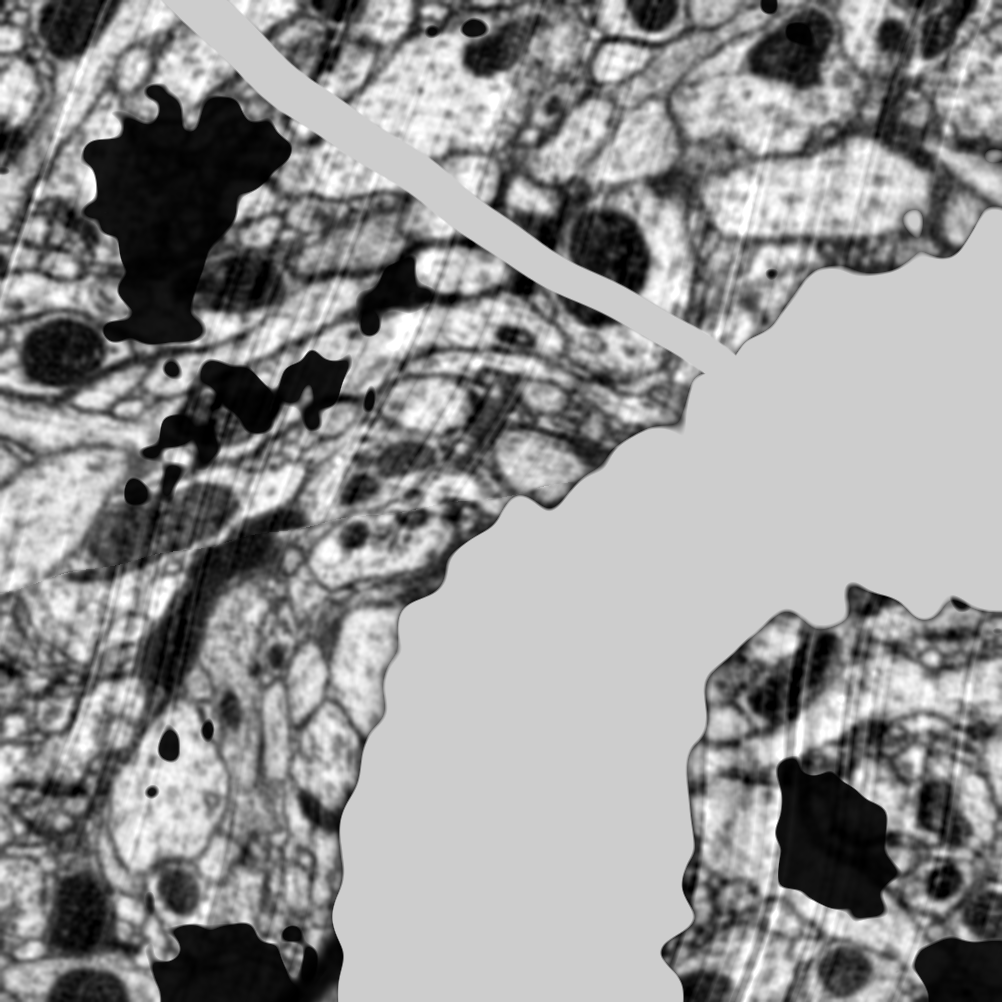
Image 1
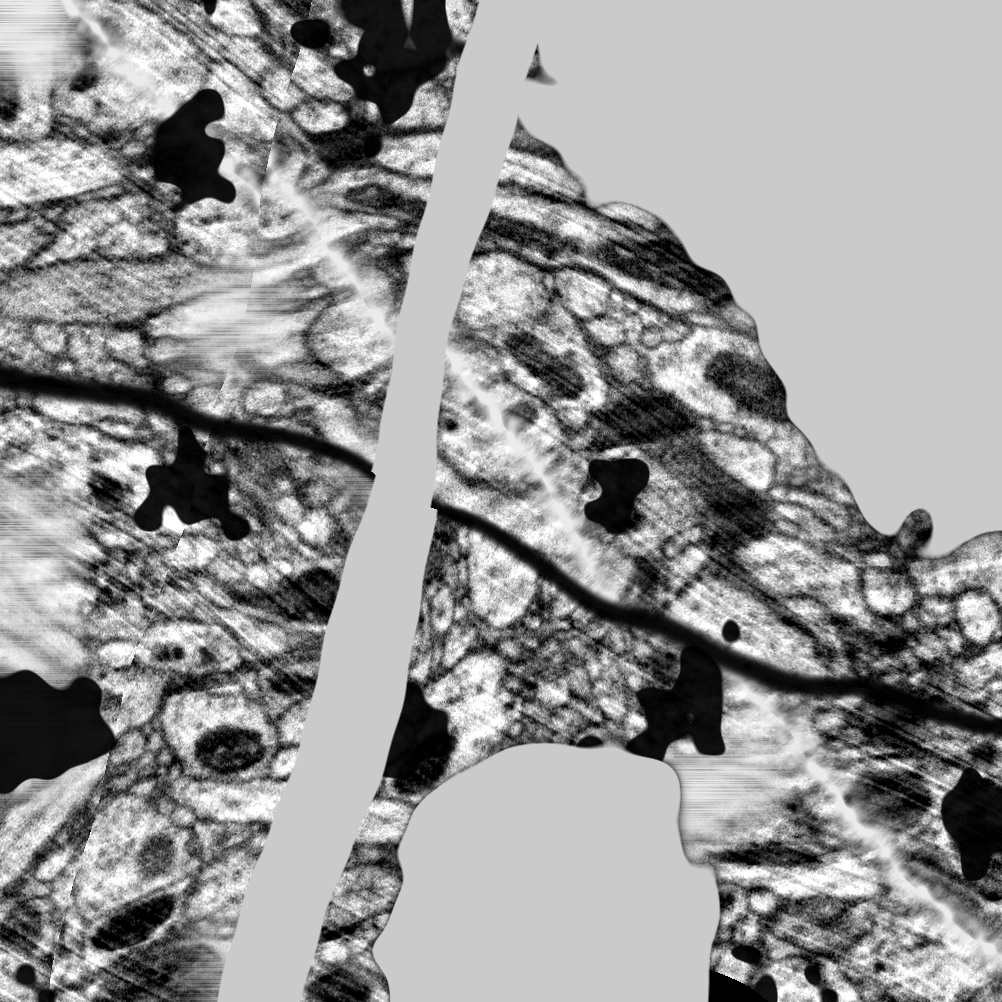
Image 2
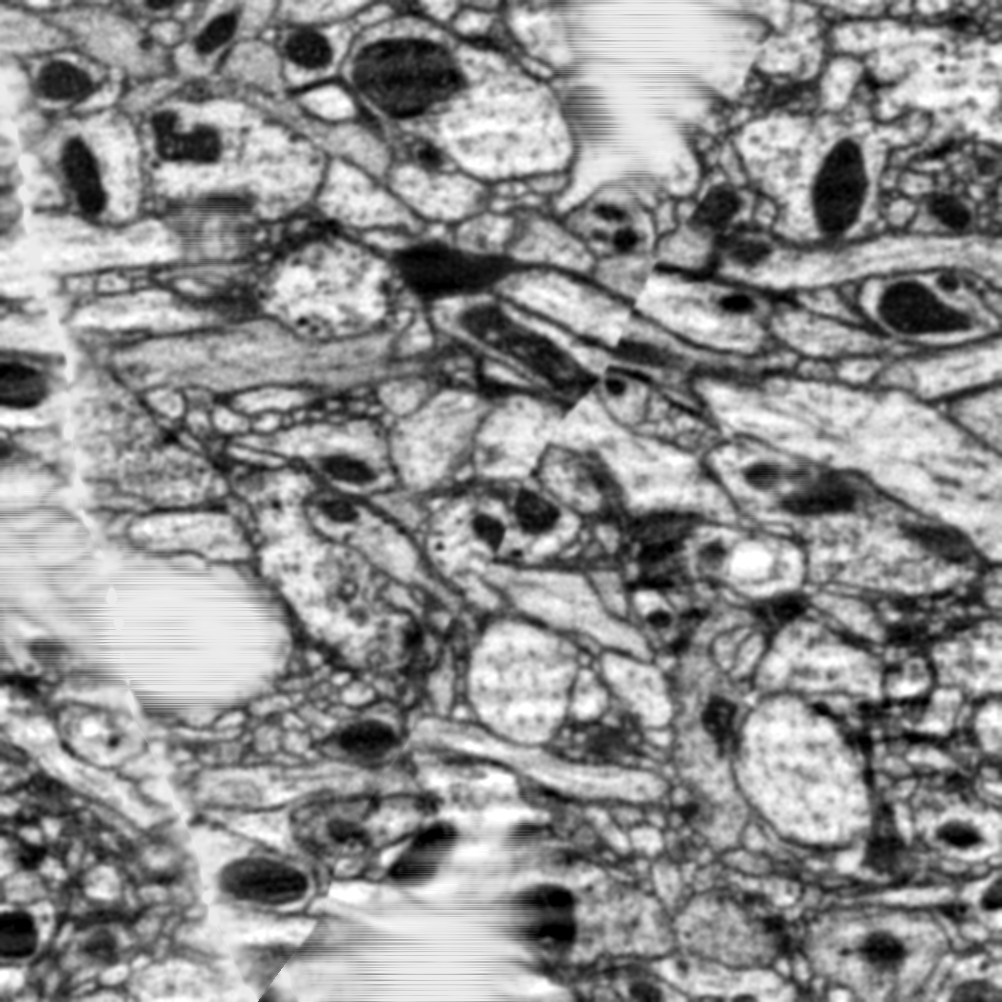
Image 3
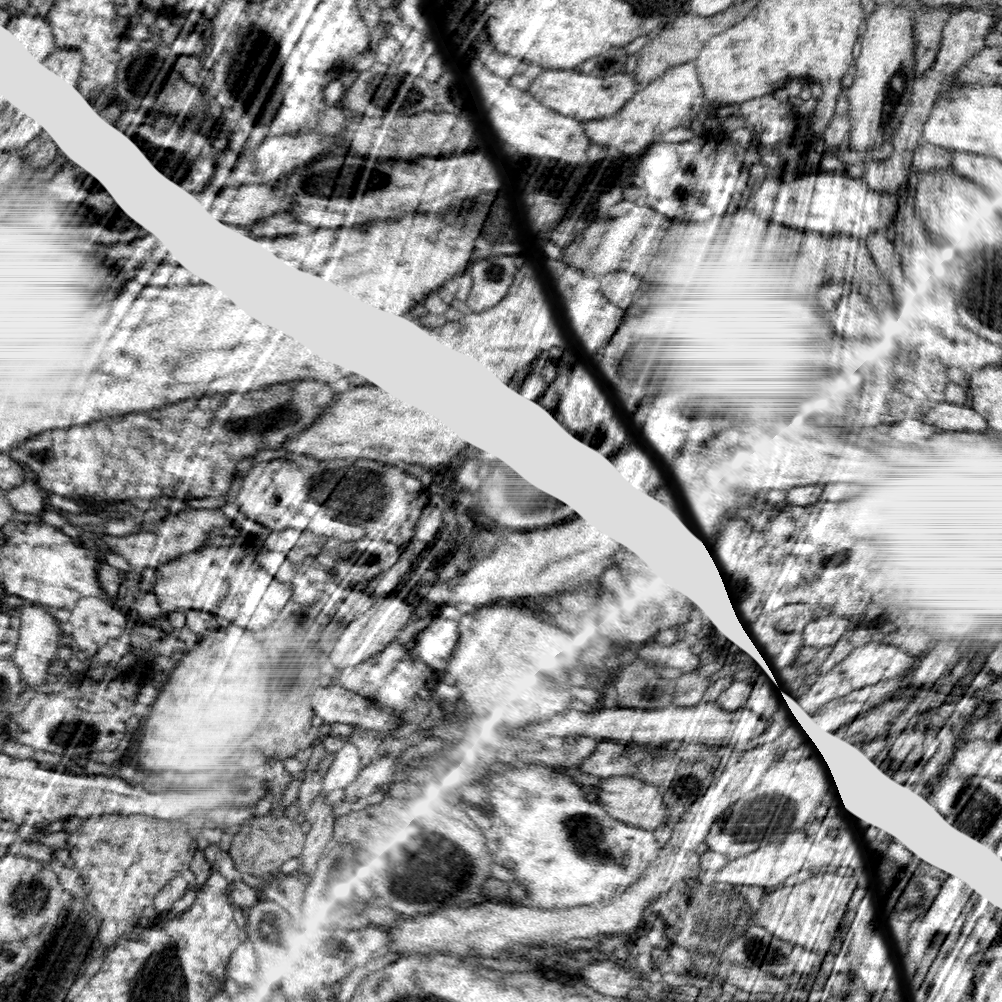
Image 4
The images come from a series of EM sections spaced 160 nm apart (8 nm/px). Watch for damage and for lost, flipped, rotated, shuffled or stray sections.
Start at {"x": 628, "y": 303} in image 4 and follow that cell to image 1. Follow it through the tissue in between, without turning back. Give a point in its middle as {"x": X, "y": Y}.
{"x": 543, "y": 398}

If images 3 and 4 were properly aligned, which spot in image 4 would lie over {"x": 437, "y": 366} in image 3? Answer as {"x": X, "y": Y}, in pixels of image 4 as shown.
{"x": 590, "y": 252}

